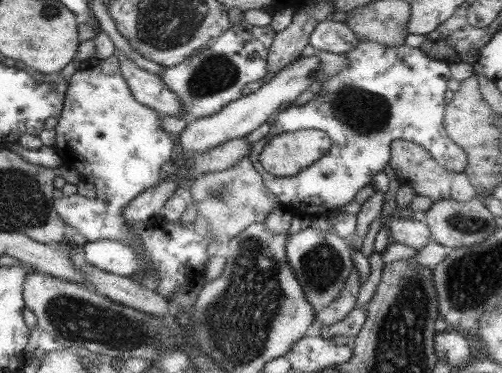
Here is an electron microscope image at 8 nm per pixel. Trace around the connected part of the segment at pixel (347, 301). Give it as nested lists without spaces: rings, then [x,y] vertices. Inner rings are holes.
[[[357,271],[346,279],[340,294],[332,299],[330,304],[314,313],[314,326],[330,326],[339,320],[342,320],[354,307],[356,295],[359,291]]]

